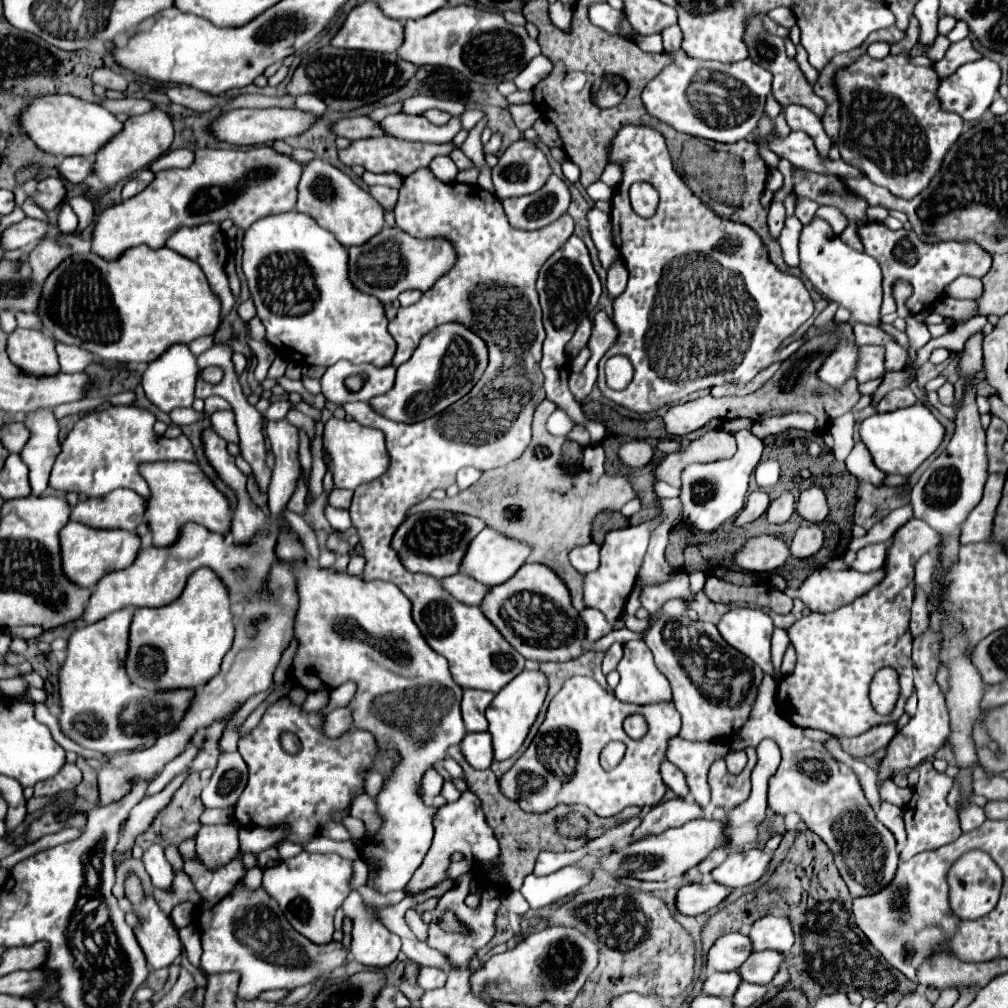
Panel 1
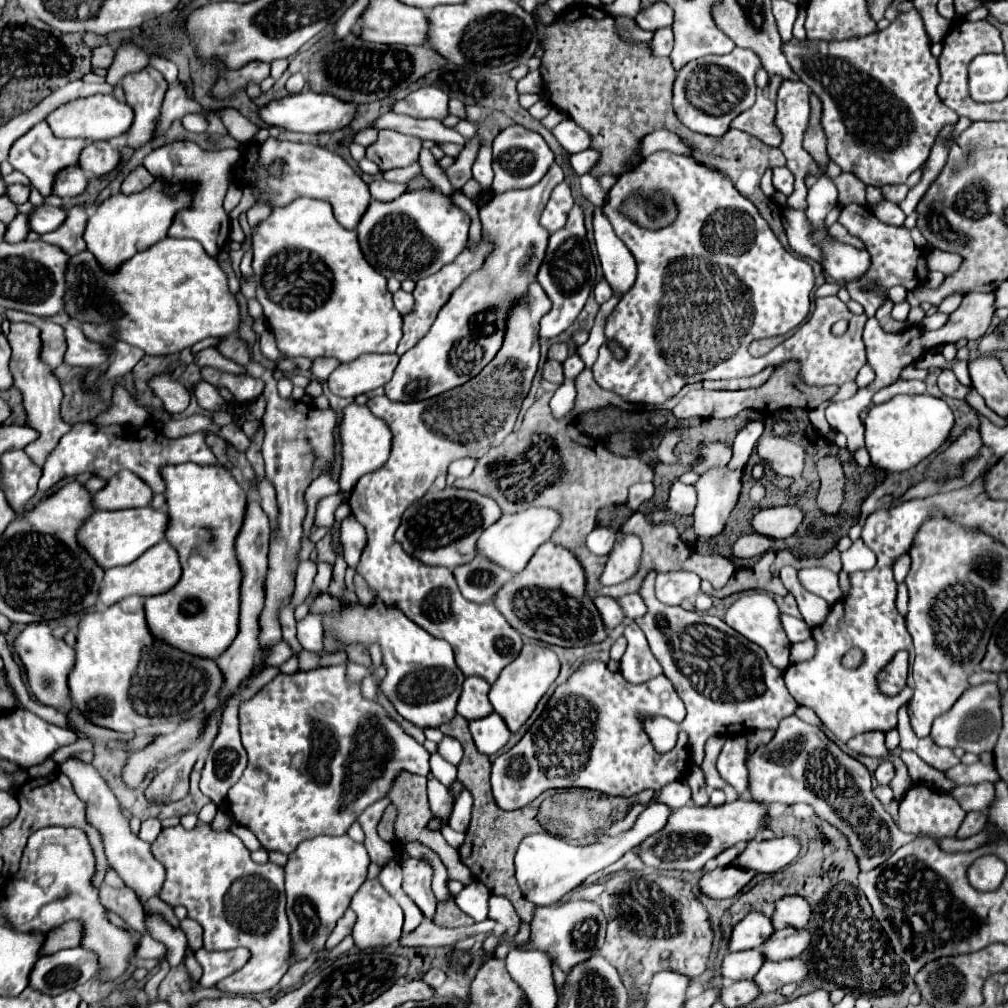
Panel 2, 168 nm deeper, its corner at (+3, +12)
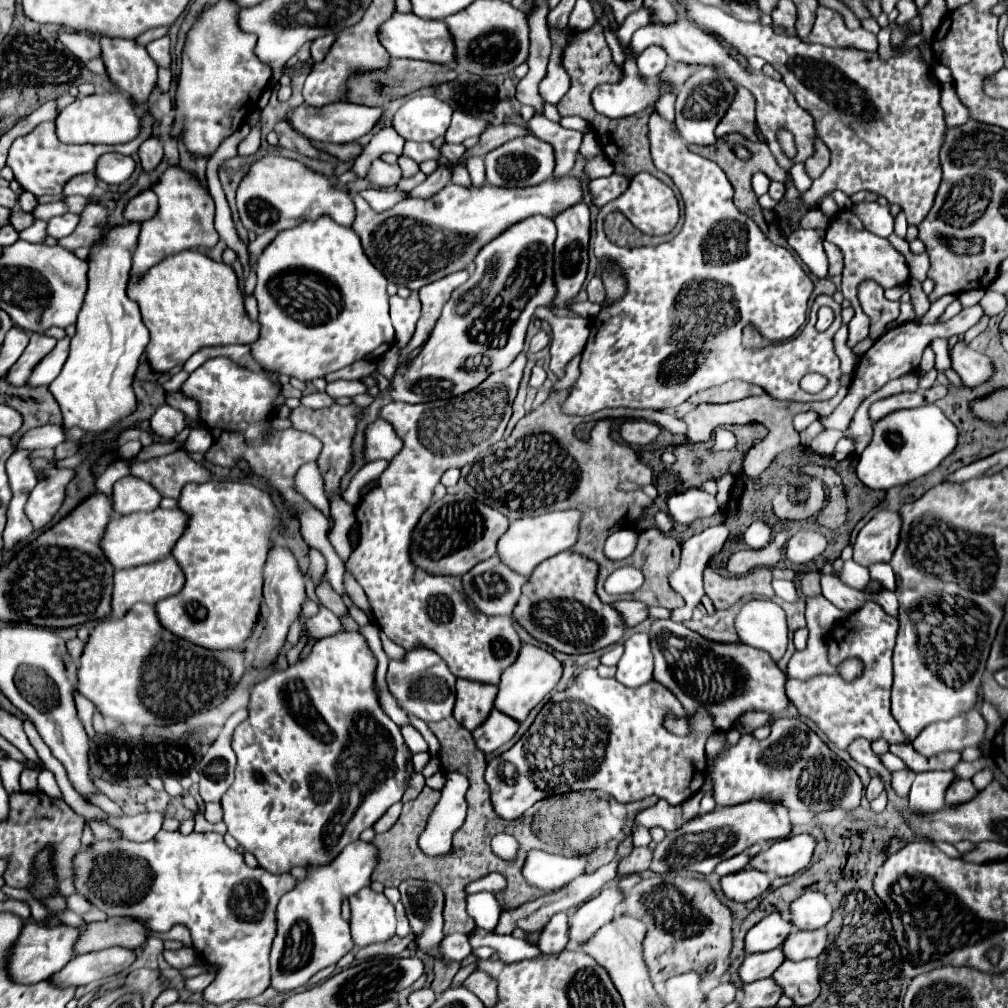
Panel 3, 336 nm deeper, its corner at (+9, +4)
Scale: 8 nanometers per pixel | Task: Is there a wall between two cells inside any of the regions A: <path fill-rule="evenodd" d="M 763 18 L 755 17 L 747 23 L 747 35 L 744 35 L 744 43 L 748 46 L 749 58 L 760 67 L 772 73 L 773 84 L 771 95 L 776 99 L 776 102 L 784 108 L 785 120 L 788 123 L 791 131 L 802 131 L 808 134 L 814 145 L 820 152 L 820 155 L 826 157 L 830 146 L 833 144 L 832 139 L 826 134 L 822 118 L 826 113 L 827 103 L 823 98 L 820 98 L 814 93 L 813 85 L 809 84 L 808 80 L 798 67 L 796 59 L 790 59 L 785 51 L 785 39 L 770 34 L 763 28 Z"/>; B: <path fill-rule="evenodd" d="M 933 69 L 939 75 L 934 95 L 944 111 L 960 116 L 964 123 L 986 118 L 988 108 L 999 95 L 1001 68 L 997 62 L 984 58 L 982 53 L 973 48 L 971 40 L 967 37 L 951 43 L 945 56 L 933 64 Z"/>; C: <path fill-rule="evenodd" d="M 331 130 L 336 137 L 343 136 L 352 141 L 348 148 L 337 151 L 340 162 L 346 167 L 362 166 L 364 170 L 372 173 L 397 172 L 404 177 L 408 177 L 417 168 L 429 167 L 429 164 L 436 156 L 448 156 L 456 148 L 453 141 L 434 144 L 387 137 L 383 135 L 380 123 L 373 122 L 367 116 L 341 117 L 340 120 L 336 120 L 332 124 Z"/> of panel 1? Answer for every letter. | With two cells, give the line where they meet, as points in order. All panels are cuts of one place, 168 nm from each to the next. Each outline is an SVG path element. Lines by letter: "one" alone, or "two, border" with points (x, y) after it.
A: two, border (784, 108), (791, 103), (803, 105), (820, 119)
B: two, border (983, 57), (968, 61), (960, 65), (952, 73), (939, 77)
C: two, border (382, 136), (369, 136), (351, 140)

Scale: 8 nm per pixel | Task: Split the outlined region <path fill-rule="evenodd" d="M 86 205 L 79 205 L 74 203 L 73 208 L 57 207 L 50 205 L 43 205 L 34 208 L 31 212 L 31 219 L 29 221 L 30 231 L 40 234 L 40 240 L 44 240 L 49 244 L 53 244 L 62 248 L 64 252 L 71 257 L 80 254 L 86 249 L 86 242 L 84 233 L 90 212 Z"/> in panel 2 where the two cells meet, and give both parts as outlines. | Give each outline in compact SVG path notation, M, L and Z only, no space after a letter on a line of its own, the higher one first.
M74 203L73 208L67 208L68 216L65 223L53 232L40 235L40 240L62 248L71 257L86 249L84 233L90 212L86 205Z
M43 205L34 208L29 221L30 231L43 235L60 228L68 216L67 208Z

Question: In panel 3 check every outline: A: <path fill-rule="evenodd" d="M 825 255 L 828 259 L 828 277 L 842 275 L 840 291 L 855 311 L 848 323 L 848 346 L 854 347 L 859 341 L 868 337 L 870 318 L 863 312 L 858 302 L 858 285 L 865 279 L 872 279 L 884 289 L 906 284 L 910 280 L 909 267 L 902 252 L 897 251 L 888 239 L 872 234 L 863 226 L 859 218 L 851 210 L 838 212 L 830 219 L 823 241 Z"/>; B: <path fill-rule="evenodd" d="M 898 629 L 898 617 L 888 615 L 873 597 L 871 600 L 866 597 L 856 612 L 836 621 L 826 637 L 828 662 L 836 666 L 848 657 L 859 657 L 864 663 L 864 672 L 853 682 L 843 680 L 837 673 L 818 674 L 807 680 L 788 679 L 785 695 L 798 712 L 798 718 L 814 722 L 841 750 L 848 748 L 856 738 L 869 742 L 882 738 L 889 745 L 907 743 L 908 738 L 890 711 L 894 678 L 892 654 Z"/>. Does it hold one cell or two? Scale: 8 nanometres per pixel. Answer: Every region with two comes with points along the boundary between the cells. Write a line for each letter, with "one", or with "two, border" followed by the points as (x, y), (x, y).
A: two, border (824, 240), (831, 241), (842, 253), (842, 274)
B: one

